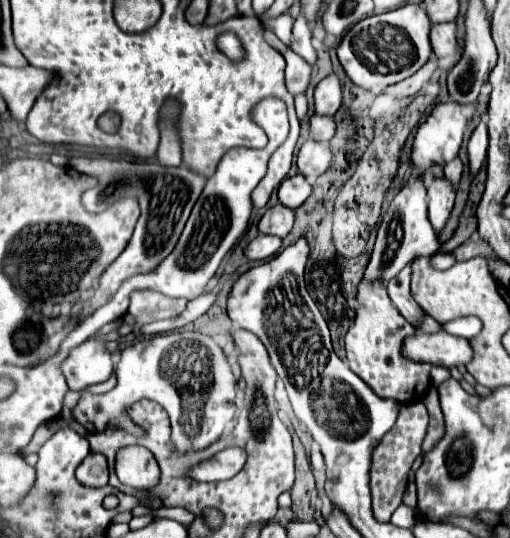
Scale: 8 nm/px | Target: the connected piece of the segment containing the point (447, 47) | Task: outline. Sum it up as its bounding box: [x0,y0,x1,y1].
[430,22,458,58]

